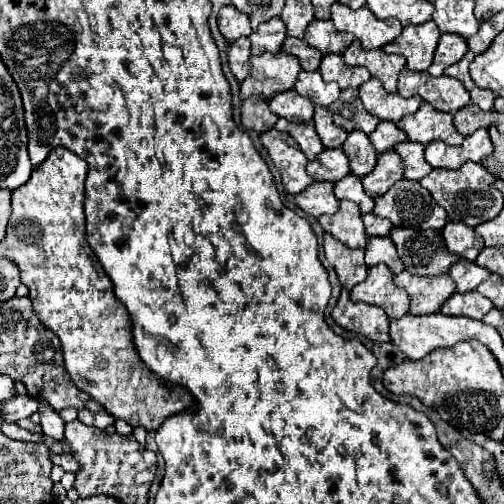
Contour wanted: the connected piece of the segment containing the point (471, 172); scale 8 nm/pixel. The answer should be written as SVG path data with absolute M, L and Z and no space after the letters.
M469 161L461 169L433 169L419 183L433 195L433 199L447 211L449 221L461 221L469 227L485 223L499 215L503 209L503 197L495 187L491 187L495 175L491 175L481 163Z

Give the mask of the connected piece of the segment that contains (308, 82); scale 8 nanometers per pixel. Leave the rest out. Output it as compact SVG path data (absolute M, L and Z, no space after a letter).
M301 71L295 83L295 91L303 97L309 97L315 105L329 107L337 101L341 89L337 83L325 83L319 71Z

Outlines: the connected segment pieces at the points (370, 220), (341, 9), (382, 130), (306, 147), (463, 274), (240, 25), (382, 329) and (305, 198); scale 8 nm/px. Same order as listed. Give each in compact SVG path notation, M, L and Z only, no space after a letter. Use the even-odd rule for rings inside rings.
M365 213L363 223L365 223L365 231L367 231L369 237L373 237L373 235L389 235L389 229L393 227L387 219L379 219L373 213Z
M335 3L331 7L331 21L339 31L353 33L363 49L377 49L385 43L393 41L401 33L401 23L397 19L377 19L367 7L361 7L357 11Z
M381 121L377 125L377 129L369 135L369 141L377 149L377 153L393 149L397 143L401 143L405 139L407 139L407 135L403 135L403 131L391 121Z
M281 117L275 123L275 129L289 133L299 143L301 151L307 155L309 161L313 161L323 151L323 145L321 145L321 139L319 139L319 135L315 131L313 121L309 121L309 123L291 123L291 121Z
M459 259L459 261L449 269L449 275L451 275L451 279L455 281L457 291L459 291L459 293L467 293L467 291L477 289L477 285L483 283L491 273L489 273L487 269L483 269L483 267L479 267L477 263L473 263L473 261Z
M227 5L227 7L223 7L223 9L219 11L217 23L219 23L221 35L223 35L229 43L233 43L233 41L239 39L239 37L247 37L247 35L253 33L247 15L243 15L241 11L237 11L233 5Z
M347 289L341 291L331 317L345 331L353 331L377 343L389 341L389 317L385 315L385 311L375 305L351 301Z
M311 183L307 189L303 189L299 195L293 197L293 201L313 217L321 217L323 213L331 215L339 209L339 201L333 195L333 183Z

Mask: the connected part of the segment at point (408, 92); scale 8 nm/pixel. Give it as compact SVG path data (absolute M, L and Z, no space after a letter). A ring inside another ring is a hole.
M403 69L399 75L397 93L401 97L421 95L423 101L431 103L435 109L445 113L455 113L467 103L471 103L469 91L463 87L461 81L447 75L431 77L427 71L421 73L421 71Z

